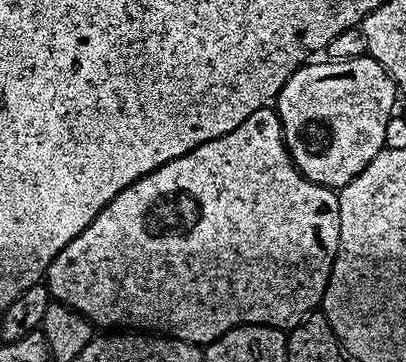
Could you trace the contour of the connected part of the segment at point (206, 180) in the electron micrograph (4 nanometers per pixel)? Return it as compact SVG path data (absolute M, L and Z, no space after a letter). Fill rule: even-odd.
M266 106L251 114L235 130L214 140L195 146L187 154L151 170L143 178L127 186L115 200L103 206L101 214L63 250L45 271L43 280L50 297L58 304L73 308L81 316L86 316L90 324L101 330L144 330L149 334L160 334L175 340L186 340L188 344L208 346L242 324L266 324L268 328L292 329L301 323L320 305L325 296L325 287L333 269L333 259L339 250L339 198L337 192L321 184L311 182L293 165L293 159L285 149L285 139L281 133L281 119L272 107Z

